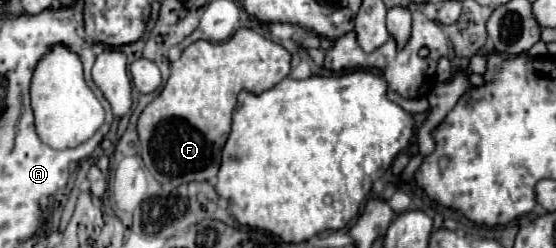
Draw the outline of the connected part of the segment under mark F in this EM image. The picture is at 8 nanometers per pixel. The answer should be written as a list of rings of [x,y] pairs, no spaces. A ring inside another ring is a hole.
[[[240,28],[230,40],[226,42],[210,42],[198,40],[190,44],[182,56],[172,62],[172,72],[162,88],[160,96],[154,98],[138,118],[138,136],[140,136],[140,156],[146,168],[160,184],[184,184],[192,180],[214,180],[222,162],[222,148],[230,134],[232,126],[232,110],[236,106],[236,96],[240,90],[248,90],[260,94],[262,90],[270,90],[282,78],[290,74],[292,54],[282,46],[276,44],[250,28]]]

